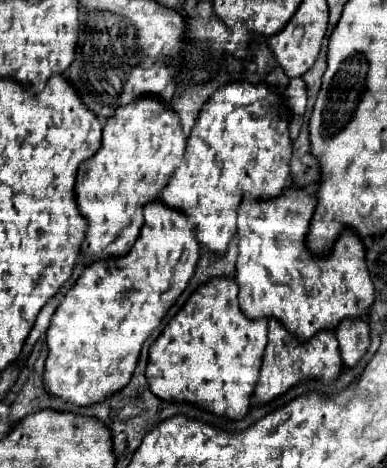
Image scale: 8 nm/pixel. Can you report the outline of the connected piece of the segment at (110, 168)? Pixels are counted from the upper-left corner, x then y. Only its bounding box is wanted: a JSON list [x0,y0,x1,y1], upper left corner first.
[76,96,186,262]

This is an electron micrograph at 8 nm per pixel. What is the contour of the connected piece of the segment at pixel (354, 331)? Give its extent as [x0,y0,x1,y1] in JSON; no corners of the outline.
[334,318,370,366]

